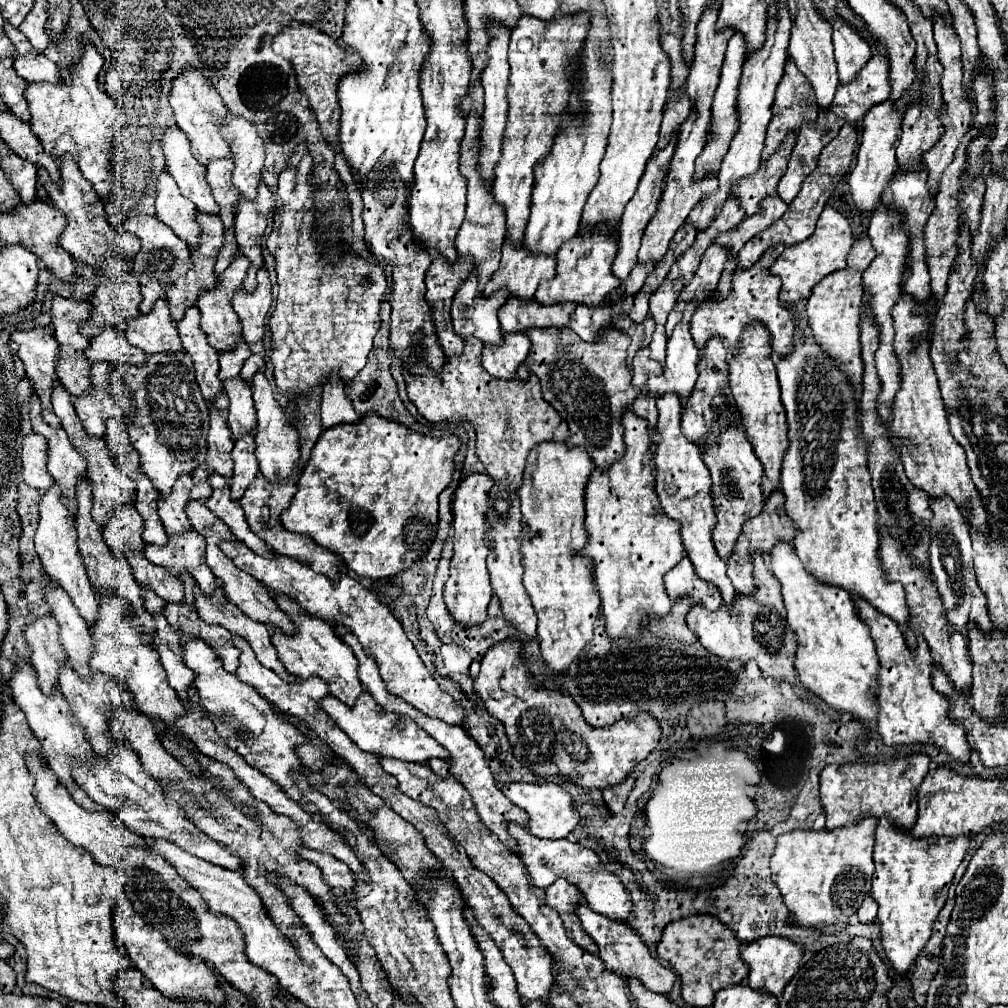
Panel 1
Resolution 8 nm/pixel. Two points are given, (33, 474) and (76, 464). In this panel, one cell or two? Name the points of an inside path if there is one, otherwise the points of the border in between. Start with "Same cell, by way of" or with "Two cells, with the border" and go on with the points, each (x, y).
Two cells, with the border (34, 433), (43, 436), (47, 440), (47, 469), (55, 481)

